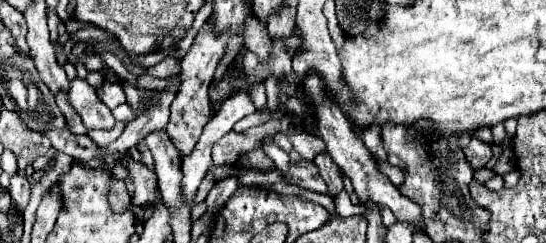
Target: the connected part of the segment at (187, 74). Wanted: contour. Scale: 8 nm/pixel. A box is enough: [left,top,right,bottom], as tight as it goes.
[165,24,229,160]

